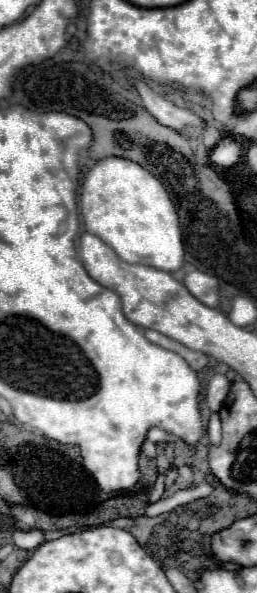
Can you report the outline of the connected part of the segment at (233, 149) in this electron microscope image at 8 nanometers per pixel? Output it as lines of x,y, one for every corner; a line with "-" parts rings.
223,138
223,140
213,148
213,152
211,152
213,164
225,166
225,168
237,164
239,156
241,156
241,146
239,146
239,144
227,144
227,138

